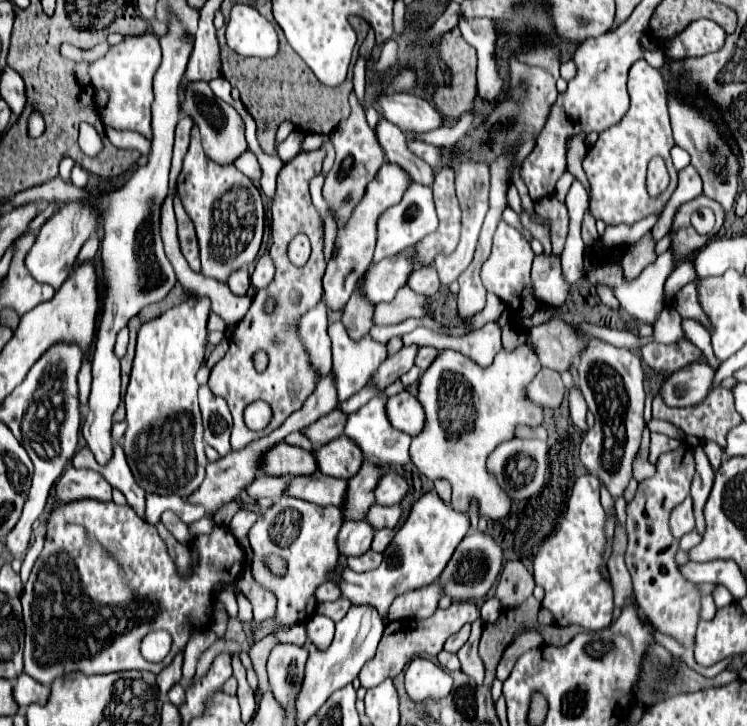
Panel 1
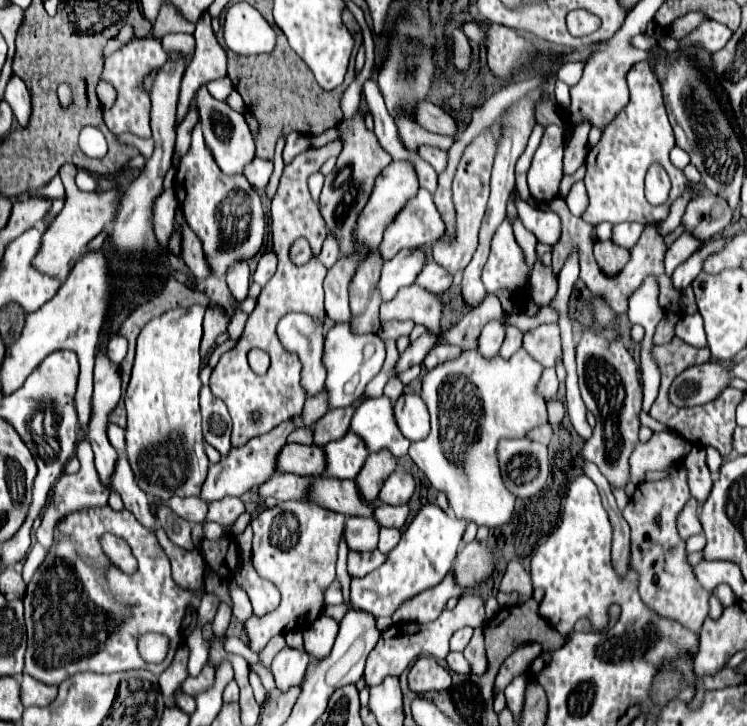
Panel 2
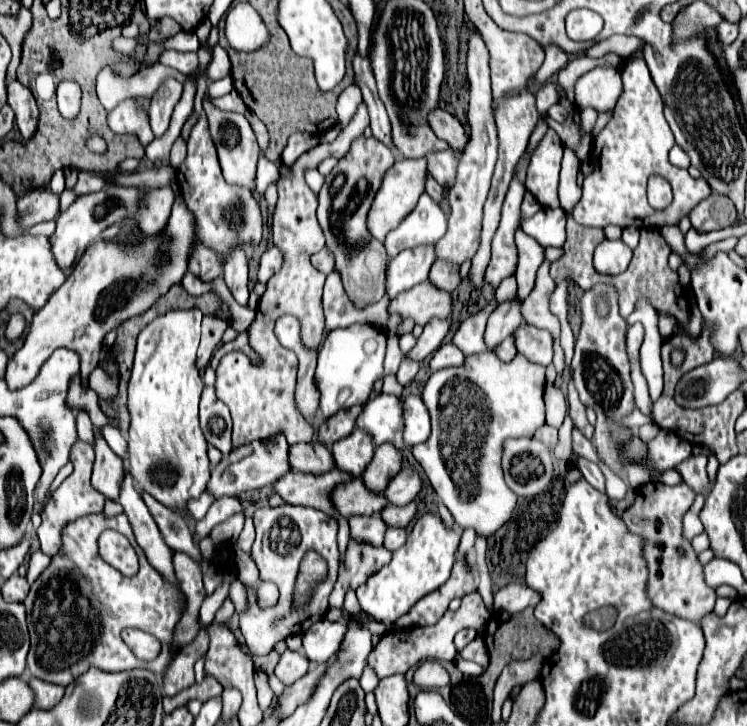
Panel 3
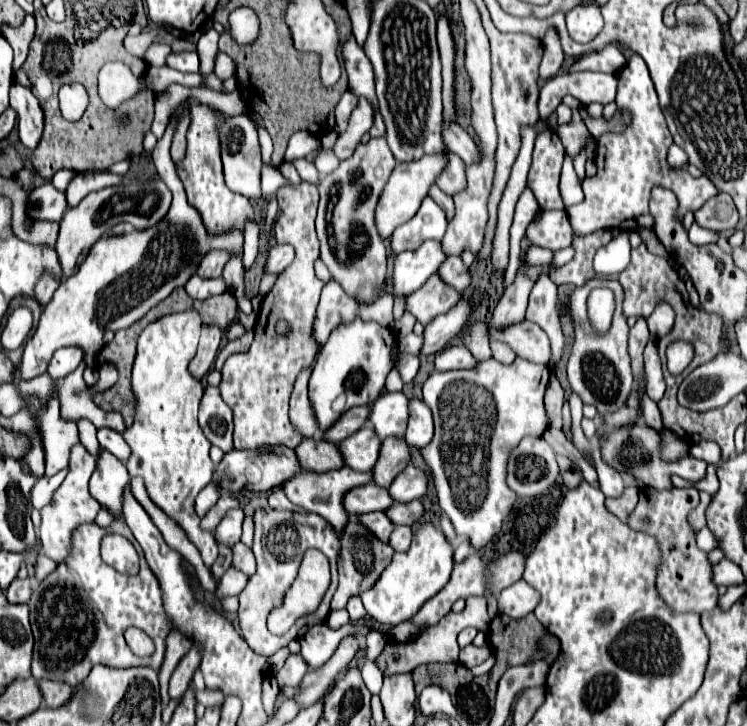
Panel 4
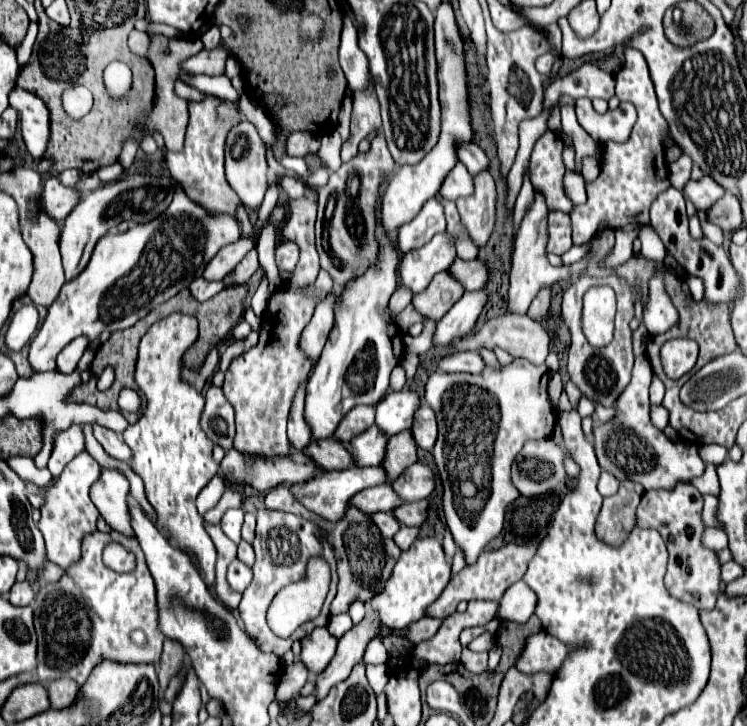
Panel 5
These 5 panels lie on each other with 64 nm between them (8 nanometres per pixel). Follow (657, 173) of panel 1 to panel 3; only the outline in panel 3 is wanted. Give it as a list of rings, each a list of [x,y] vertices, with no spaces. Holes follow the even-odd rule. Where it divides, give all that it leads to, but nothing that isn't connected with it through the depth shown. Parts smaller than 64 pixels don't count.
[[[652,176],[648,180],[648,202],[654,210],[664,210],[672,204],[672,190],[670,184],[664,182],[664,178]]]

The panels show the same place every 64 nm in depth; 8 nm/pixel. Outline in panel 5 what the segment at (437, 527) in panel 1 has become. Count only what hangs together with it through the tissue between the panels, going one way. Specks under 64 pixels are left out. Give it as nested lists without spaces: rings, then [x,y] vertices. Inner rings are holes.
[[[418,538],[410,546],[410,550],[400,554],[394,572],[386,584],[386,590],[372,598],[368,604],[380,612],[380,620],[386,628],[390,628],[392,632],[404,632],[410,628],[412,622],[418,622],[420,618],[426,616],[428,606],[436,602],[436,598],[440,596],[448,582],[450,562],[444,556],[442,542],[438,542],[436,538]]]

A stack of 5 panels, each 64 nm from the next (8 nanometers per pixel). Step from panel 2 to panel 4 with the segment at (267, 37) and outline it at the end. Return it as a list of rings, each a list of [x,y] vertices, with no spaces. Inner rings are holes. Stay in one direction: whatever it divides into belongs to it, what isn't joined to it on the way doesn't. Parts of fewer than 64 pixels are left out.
[[[238,8],[230,14],[230,34],[238,44],[248,44],[258,36],[258,18],[250,8]]]

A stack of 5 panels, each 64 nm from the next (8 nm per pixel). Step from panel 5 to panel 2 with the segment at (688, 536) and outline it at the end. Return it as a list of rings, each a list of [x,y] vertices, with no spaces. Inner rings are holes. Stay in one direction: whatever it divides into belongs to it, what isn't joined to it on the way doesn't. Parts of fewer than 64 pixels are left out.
[[[672,466],[672,474],[666,480],[642,482],[628,506],[622,510],[624,520],[632,530],[630,564],[640,572],[640,596],[648,608],[656,614],[672,618],[690,630],[700,630],[704,618],[708,616],[708,600],[712,592],[702,588],[692,564],[688,562],[688,552],[684,540],[678,536],[676,518],[690,498],[686,484],[686,474],[682,466]]]

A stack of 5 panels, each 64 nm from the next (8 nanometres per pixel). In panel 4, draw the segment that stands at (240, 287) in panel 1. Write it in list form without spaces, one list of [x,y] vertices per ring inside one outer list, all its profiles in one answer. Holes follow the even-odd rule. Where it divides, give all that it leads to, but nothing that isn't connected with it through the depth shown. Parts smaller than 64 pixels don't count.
[[[170,124],[168,132],[164,132],[162,140],[158,140],[152,150],[152,158],[160,178],[172,190],[174,200],[168,214],[148,230],[134,230],[122,236],[102,236],[90,250],[88,258],[80,264],[78,272],[66,280],[62,280],[50,304],[44,306],[44,314],[26,342],[26,350],[16,370],[16,380],[28,380],[40,376],[48,370],[48,362],[58,348],[64,346],[80,346],[84,350],[84,360],[90,368],[96,366],[98,352],[102,348],[102,336],[108,330],[122,330],[140,320],[150,308],[168,298],[176,288],[186,286],[192,274],[198,270],[200,258],[212,250],[226,250],[232,254],[227,262],[223,279],[232,291],[238,305],[245,314],[253,312],[251,301],[245,294],[244,267],[242,264],[244,238],[240,230],[228,230],[224,234],[210,234],[200,218],[200,212],[192,208],[186,200],[180,178],[176,176],[174,162],[170,158],[170,142],[174,134],[174,124]],[[164,264],[164,272],[162,272]],[[231,265],[231,266],[230,266]],[[229,273],[229,279],[225,279]]]

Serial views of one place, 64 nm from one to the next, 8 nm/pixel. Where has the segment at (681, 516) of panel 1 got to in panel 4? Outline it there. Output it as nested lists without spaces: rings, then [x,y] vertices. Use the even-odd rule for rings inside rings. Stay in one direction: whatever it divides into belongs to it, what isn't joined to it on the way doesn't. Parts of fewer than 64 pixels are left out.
[[[700,492],[700,504],[690,514],[690,524],[692,524],[694,530],[700,530],[700,528],[706,526],[706,508],[708,508],[708,502],[712,502],[712,496],[706,494],[706,492]]]

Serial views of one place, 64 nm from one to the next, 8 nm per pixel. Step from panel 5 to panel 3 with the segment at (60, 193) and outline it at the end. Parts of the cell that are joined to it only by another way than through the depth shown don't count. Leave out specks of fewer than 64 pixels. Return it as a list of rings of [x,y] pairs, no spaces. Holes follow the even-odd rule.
[[[46,188],[24,192],[18,200],[18,220],[22,228],[30,228],[44,220],[56,220],[60,214],[60,196]]]

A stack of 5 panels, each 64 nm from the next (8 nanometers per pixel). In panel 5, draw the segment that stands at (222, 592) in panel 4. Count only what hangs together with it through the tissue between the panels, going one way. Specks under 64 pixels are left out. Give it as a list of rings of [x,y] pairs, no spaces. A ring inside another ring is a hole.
[[[234,560],[228,566],[228,584],[230,584],[230,588],[236,590],[236,592],[244,592],[250,582],[252,582],[252,568],[244,566],[244,562],[240,562],[240,560]]]

